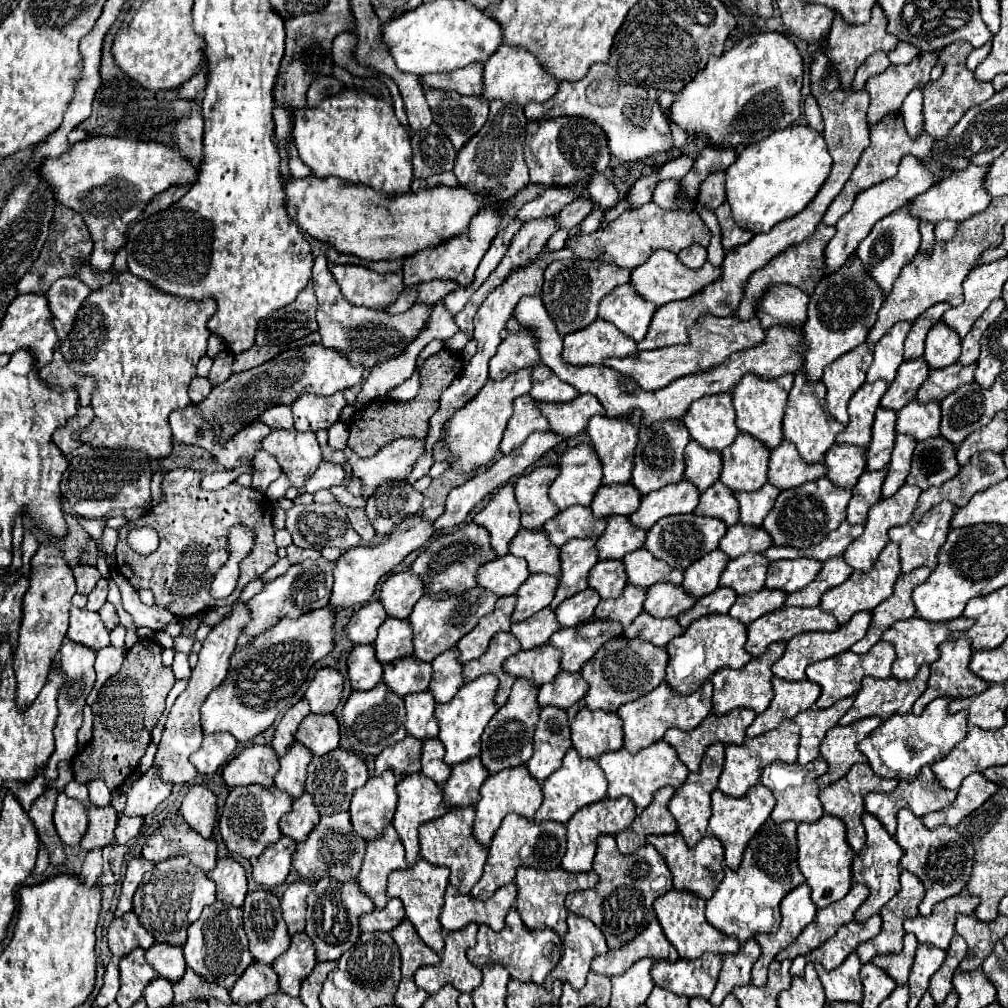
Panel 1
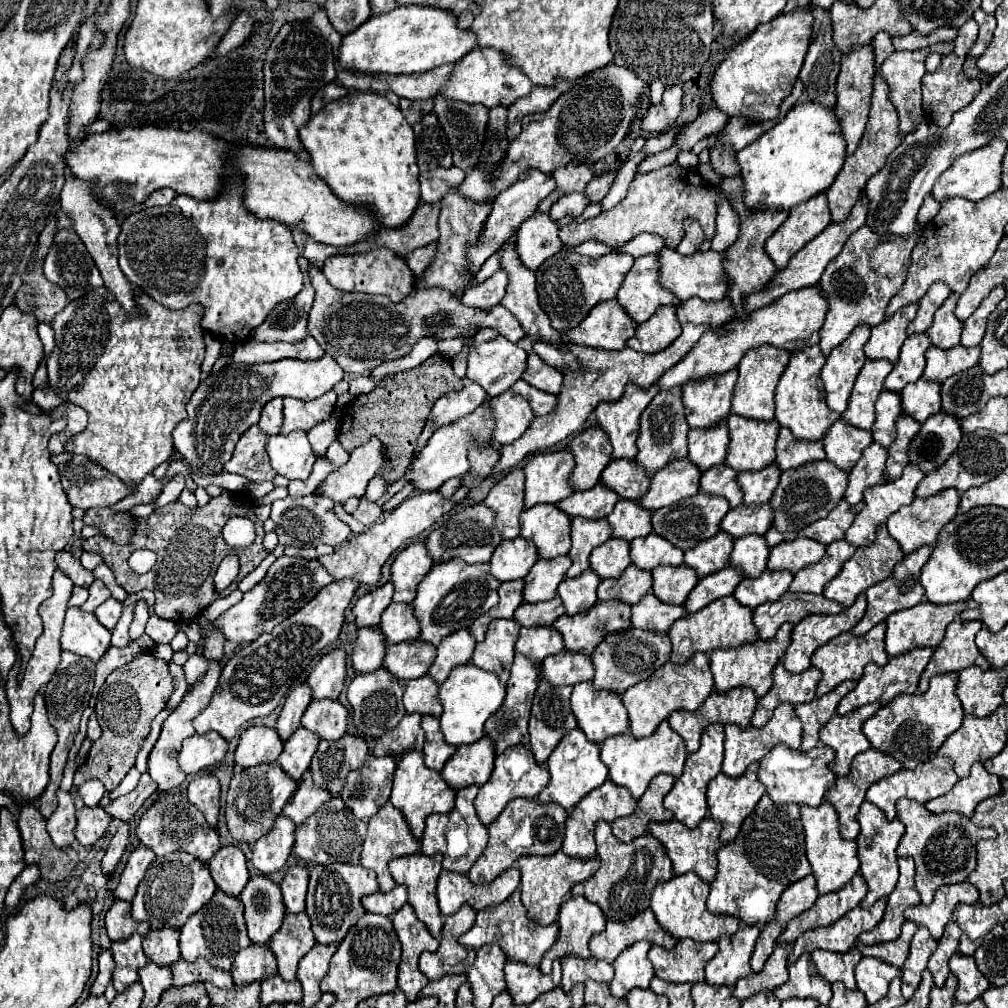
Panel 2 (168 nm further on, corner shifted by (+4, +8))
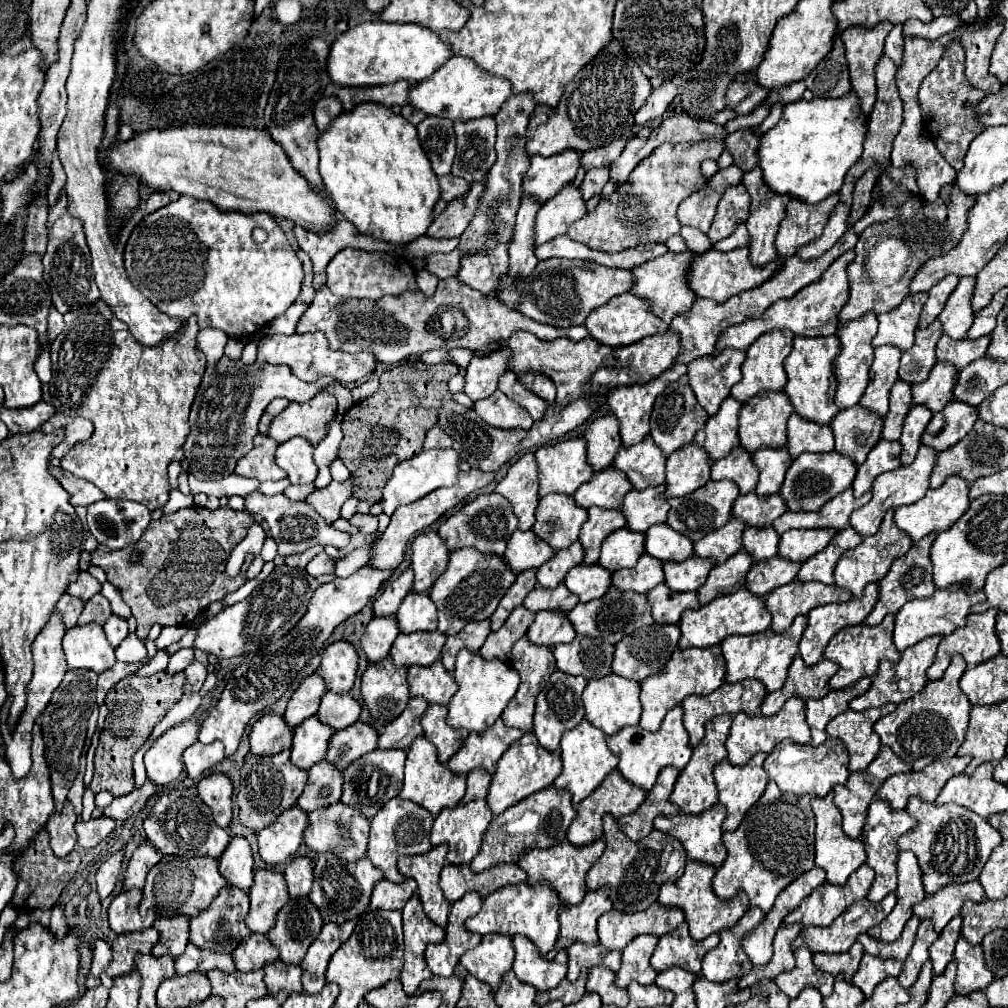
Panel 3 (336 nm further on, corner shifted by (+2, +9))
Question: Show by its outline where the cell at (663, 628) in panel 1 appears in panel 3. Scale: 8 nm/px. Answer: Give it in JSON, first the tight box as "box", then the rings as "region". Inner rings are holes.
{"box":[647,583,701,623],"region":[[[665,583],[653,587],[647,593],[647,601],[651,605],[651,615],[653,615],[655,623],[679,623],[683,611],[701,607],[695,593],[677,595],[673,591],[669,591]]]}

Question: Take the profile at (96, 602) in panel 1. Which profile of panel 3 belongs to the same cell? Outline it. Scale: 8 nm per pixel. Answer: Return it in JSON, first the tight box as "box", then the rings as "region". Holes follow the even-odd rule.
{"box":[79,593,111,625],"region":[[[97,593],[97,595],[93,595],[93,597],[85,603],[85,609],[83,609],[81,617],[79,617],[79,623],[83,625],[83,623],[95,621],[95,623],[103,625],[109,615],[111,615],[111,607],[109,607],[107,599],[105,599],[101,593]]]}

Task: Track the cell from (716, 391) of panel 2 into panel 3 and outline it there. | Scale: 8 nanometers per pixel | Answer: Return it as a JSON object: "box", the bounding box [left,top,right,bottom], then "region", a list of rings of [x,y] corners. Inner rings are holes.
{"box":[687,349,743,415],"region":[[[727,349],[721,355],[699,357],[687,365],[689,385],[707,415],[715,415],[723,399],[729,397],[731,387],[741,379],[743,361],[743,351]]]}

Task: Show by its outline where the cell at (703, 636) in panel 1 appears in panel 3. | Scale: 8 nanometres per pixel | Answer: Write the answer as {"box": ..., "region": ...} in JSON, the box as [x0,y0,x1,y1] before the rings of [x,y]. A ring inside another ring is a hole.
{"box":[679,587,771,649],"region":[[[741,587],[737,593],[713,599],[709,605],[703,605],[695,611],[685,611],[679,621],[679,629],[681,629],[679,649],[711,647],[711,645],[719,645],[729,635],[761,633],[767,631],[769,623],[771,623],[771,615],[769,611],[765,611],[765,601],[751,595],[745,587]]]}

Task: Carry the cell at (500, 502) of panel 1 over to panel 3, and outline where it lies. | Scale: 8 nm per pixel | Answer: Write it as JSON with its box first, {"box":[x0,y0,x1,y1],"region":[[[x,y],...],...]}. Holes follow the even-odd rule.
{"box":[495,453,539,531],"region":[[[525,453],[517,463],[513,463],[507,475],[497,483],[495,491],[503,495],[519,519],[519,529],[527,531],[535,523],[535,509],[539,503],[537,495],[537,467],[533,453]]]}

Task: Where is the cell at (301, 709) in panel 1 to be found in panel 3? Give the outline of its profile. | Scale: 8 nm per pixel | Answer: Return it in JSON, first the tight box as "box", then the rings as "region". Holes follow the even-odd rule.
{"box":[283,675,327,729],"region":[[[309,675],[299,689],[293,693],[293,697],[287,703],[287,711],[283,715],[285,723],[295,729],[299,723],[303,723],[307,717],[315,715],[319,709],[319,701],[327,689],[323,687],[323,679],[319,675]]]}

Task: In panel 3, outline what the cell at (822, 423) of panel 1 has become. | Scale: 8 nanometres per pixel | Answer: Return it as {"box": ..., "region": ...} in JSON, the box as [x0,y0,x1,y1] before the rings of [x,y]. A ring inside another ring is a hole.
{"box":[785,337,839,425],"region":[[[795,337],[793,351],[785,359],[787,385],[785,393],[795,409],[795,413],[807,421],[829,425],[839,409],[833,403],[835,395],[835,377],[831,373],[831,361],[839,353],[839,339],[833,337]]]}

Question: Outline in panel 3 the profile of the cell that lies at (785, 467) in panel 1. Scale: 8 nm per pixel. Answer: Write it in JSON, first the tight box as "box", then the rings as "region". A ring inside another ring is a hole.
{"box":[787,415,833,459],"region":[[[791,415],[787,423],[787,451],[793,459],[801,453],[829,453],[833,449],[831,427],[815,427],[815,423],[803,423],[799,415]]]}

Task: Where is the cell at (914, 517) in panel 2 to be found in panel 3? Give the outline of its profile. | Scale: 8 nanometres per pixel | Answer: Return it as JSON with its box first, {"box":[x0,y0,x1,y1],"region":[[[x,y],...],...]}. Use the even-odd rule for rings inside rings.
{"box":[895,477,969,541],"region":[[[949,477],[939,489],[929,489],[925,493],[925,497],[919,499],[917,503],[903,505],[903,507],[895,509],[895,525],[903,533],[907,533],[913,541],[919,541],[933,531],[945,531],[967,511],[967,507],[969,507],[969,497],[967,495],[969,495],[967,481],[963,481],[959,477]]]}

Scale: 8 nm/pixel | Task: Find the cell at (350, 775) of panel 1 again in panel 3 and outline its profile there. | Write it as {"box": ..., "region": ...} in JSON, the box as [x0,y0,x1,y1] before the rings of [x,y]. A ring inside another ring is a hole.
{"box":[325,721,377,771],"region":[[[357,721],[347,729],[333,733],[325,761],[343,771],[343,767],[349,767],[355,759],[373,749],[377,749],[377,731],[371,725]]]}

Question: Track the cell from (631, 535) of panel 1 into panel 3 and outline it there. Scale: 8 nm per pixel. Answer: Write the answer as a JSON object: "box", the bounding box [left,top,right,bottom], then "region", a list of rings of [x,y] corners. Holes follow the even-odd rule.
{"box":[621,485,669,533],"region":[[[663,485],[645,489],[645,491],[631,489],[625,495],[621,511],[627,519],[627,529],[637,531],[637,533],[645,533],[649,527],[665,523],[669,503],[663,501],[663,495],[659,495],[661,489],[663,489]]]}

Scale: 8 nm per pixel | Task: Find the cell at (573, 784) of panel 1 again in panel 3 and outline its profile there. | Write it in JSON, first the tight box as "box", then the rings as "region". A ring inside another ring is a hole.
{"box":[553,719,617,805],"region":[[[585,719],[583,723],[579,723],[579,727],[565,731],[561,739],[561,761],[563,761],[563,771],[553,781],[553,787],[567,791],[571,795],[573,805],[577,805],[581,799],[591,795],[593,789],[617,767],[617,757],[609,751],[603,731],[591,727],[591,723],[587,723]]]}

